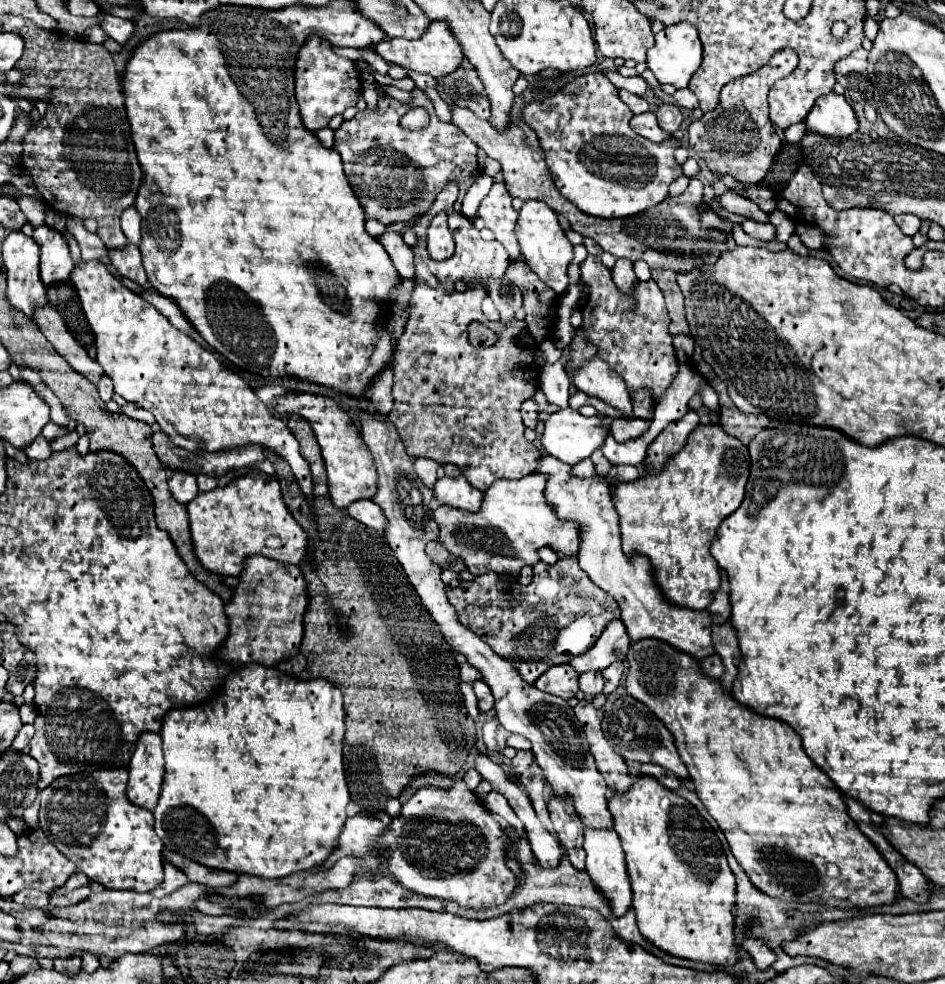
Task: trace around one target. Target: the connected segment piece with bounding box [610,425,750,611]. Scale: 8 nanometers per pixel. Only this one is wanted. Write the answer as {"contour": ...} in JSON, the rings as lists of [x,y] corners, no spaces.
{"contour":[[[698,425],[694,433],[688,435],[684,449],[666,463],[662,473],[648,477],[642,475],[634,483],[620,483],[610,489],[614,507],[620,515],[622,551],[638,553],[650,559],[654,569],[654,581],[658,583],[658,589],[662,591],[666,601],[694,611],[702,611],[712,603],[714,591],[720,585],[720,569],[710,555],[710,541],[714,539],[718,525],[742,503],[748,475],[748,447],[742,445],[736,437],[724,433],[720,425]]]}

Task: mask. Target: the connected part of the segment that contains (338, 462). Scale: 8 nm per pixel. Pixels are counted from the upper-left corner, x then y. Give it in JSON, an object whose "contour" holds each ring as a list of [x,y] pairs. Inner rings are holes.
{"contour":[[[288,393],[284,397],[278,397],[272,401],[272,411],[278,413],[290,413],[306,419],[316,435],[316,441],[320,445],[326,473],[328,473],[328,491],[332,497],[332,503],[338,509],[346,509],[350,503],[358,499],[370,499],[376,493],[378,475],[374,469],[374,459],[362,441],[362,435],[358,427],[354,425],[352,417],[338,407],[338,403],[330,397],[310,395],[310,393]]]}

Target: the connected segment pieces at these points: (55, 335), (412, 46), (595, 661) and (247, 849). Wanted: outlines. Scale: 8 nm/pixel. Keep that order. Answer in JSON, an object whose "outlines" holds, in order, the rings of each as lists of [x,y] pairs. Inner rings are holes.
{"outlines":[[[[44,305],[36,309],[34,321],[38,323],[44,337],[52,343],[52,347],[68,361],[72,369],[76,369],[80,375],[84,375],[88,381],[96,383],[102,377],[102,367],[96,359],[90,359],[86,349],[70,335],[66,329],[60,313],[52,305]]],[[[434,21],[430,25],[430,29],[416,41],[410,41],[410,39],[386,39],[386,41],[376,45],[376,53],[390,65],[400,65],[400,67],[416,71],[416,73],[428,73],[434,79],[454,73],[460,67],[462,59],[464,59],[458,41],[454,39],[454,35],[450,33],[450,29],[448,29],[448,25],[444,21]]],[[[614,619],[606,625],[598,641],[586,653],[574,657],[570,665],[576,669],[576,673],[602,671],[614,661],[624,661],[628,647],[630,647],[630,637],[624,629],[624,623],[620,619]]],[[[247,665],[236,669],[228,675],[220,693],[214,693],[202,705],[190,705],[172,709],[164,715],[162,721],[162,743],[164,743],[164,759],[166,759],[166,775],[162,783],[162,793],[158,805],[154,809],[154,829],[162,839],[164,847],[196,861],[200,865],[212,869],[224,869],[232,873],[248,873],[264,879],[280,879],[298,871],[310,871],[314,867],[324,865],[334,847],[338,847],[342,827],[348,819],[346,807],[350,803],[350,793],[346,785],[343,763],[344,709],[342,709],[342,693],[336,685],[326,679],[312,681],[296,681],[276,669],[266,669],[262,665]]]]}

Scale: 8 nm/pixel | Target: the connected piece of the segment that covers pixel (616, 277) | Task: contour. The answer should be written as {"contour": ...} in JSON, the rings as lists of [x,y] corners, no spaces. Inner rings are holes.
{"contour":[[[618,259],[616,265],[614,265],[610,271],[612,271],[612,281],[616,283],[616,287],[618,287],[622,293],[630,293],[630,289],[634,289],[634,281],[636,281],[638,277],[636,277],[630,261]]]}

